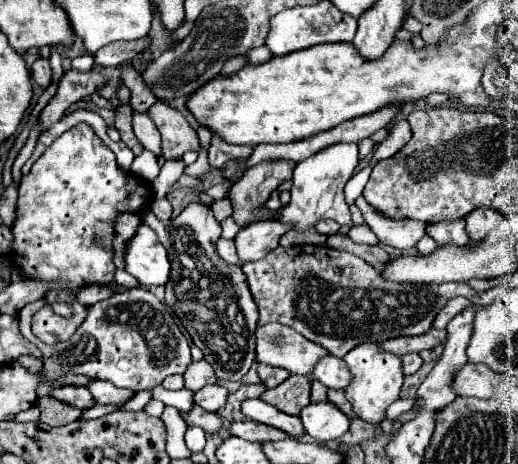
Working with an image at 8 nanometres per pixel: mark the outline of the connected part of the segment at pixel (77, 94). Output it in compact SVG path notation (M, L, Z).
M68 71L62 79L60 79L60 85L58 85L58 93L50 99L50 103L40 111L40 127L42 131L48 131L54 123L60 121L60 117L66 113L66 109L88 97L90 93L94 93L100 85L104 85L104 77L94 73L94 71L86 71L86 73L80 73L80 71Z

